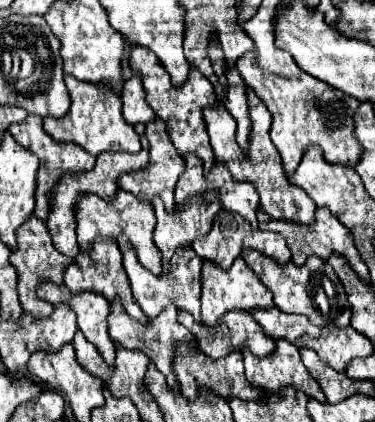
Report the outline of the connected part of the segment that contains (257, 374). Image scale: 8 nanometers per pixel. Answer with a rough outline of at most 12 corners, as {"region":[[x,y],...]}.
{"region":[[277,341],[273,359],[243,351],[245,377],[271,395],[295,387],[327,403],[299,349]]}

